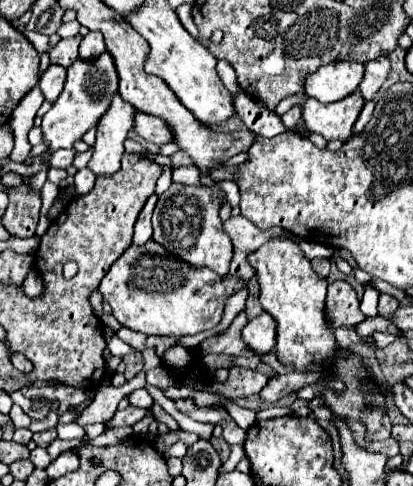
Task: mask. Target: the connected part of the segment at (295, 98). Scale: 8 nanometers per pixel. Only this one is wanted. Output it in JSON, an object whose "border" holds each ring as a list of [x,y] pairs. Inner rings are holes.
{"border":[[[298,93],[298,95],[292,95],[292,97],[286,97],[286,99],[284,99],[284,101],[282,101],[282,103],[280,103],[280,105],[278,105],[274,109],[274,111],[278,115],[284,115],[284,113],[286,113],[286,111],[288,111],[288,109],[290,109],[292,105],[296,105],[296,103],[300,103],[300,105],[302,105],[304,101],[306,101],[306,99],[304,99],[304,95],[302,95],[302,93]]]}

